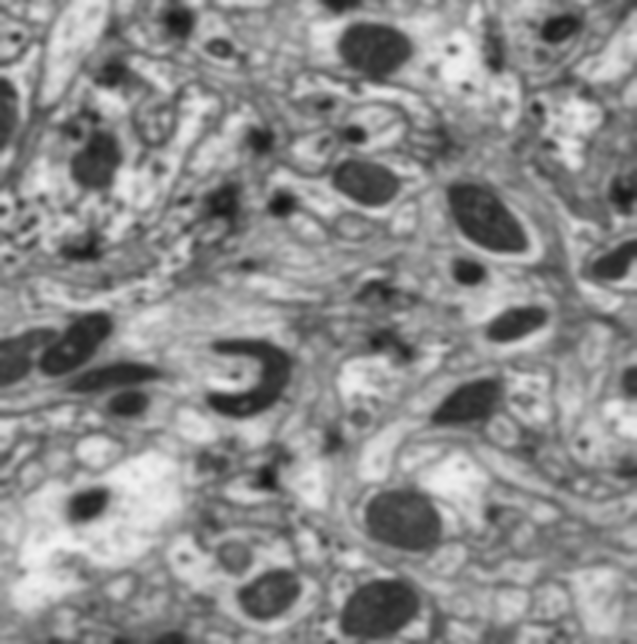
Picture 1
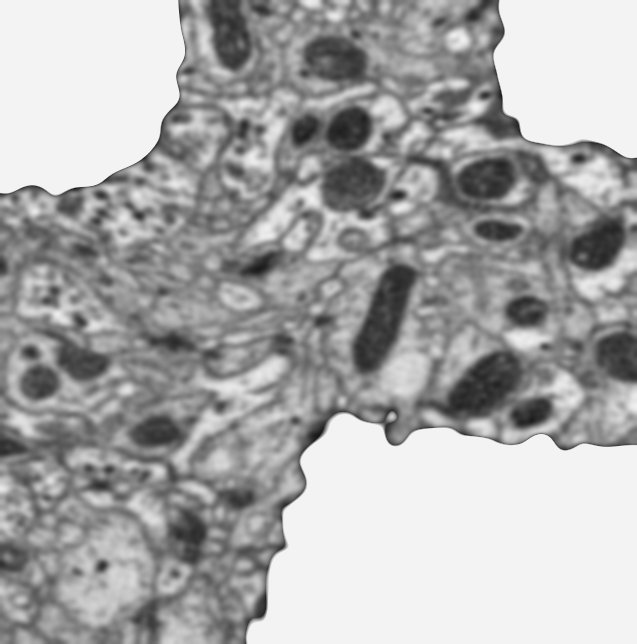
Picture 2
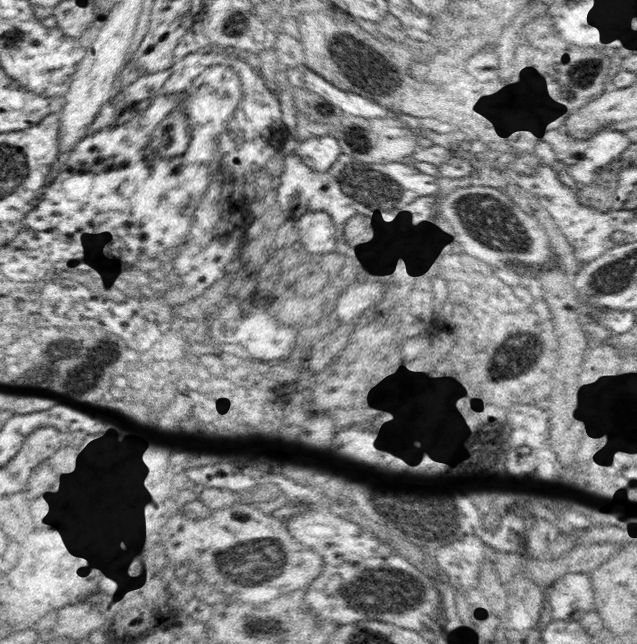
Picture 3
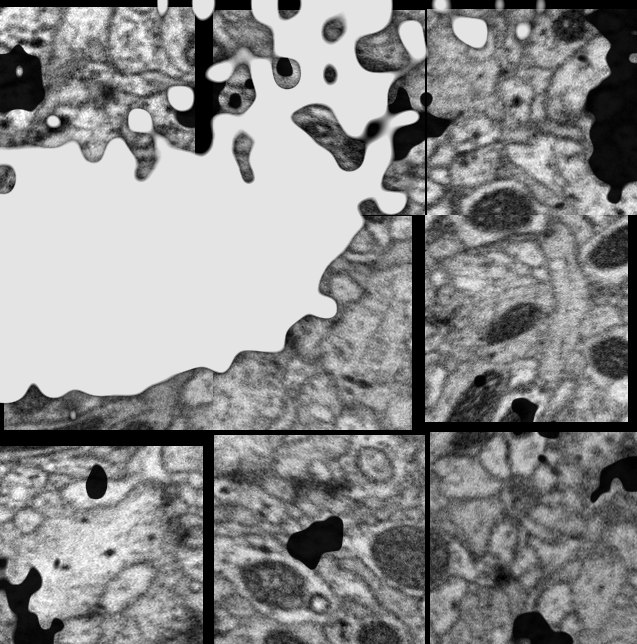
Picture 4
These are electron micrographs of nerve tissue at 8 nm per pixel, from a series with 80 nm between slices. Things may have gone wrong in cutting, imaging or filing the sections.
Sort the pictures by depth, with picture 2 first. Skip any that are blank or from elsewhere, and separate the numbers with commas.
2, 4, 3, 1

